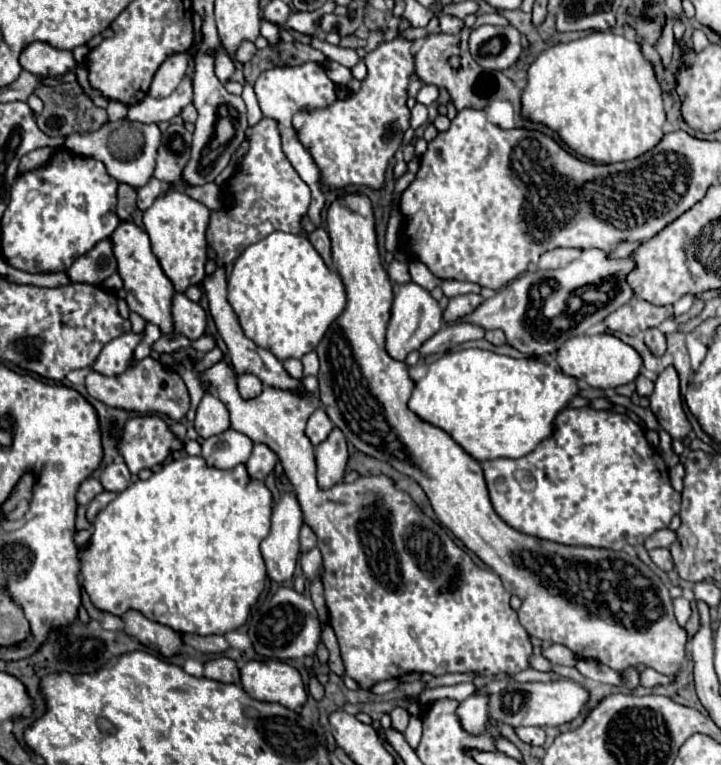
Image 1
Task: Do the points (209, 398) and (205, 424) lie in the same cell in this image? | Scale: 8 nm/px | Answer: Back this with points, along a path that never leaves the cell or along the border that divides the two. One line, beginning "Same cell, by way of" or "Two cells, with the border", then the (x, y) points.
Same cell, by way of (201, 411)

